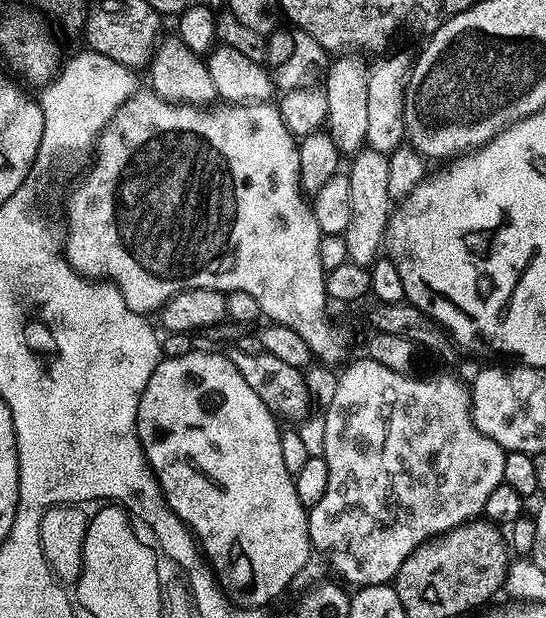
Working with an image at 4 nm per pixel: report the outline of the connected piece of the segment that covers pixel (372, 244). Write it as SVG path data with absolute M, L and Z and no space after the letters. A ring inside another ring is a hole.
M364 150L353 160L356 161L352 164L352 172L347 173L347 178L350 182L350 195L354 201L354 214L350 218L350 226L344 231L343 238L349 261L368 268L378 259L385 247L386 233L394 211L394 201L390 194L390 170L388 159L383 152Z

